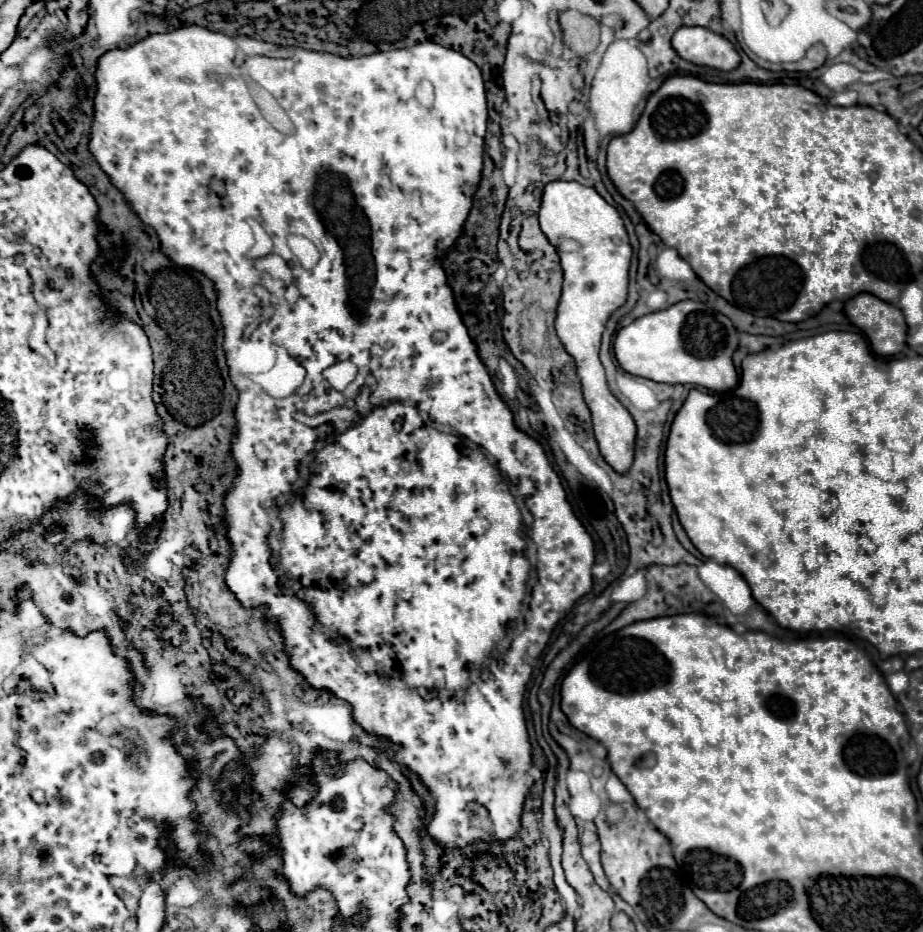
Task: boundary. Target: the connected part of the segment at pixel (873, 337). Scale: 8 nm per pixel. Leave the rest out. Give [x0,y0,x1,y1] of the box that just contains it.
[845,294,907,356]

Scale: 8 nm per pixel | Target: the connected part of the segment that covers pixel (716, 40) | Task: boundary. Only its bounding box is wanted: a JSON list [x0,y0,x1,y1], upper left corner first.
[671,26,741,72]

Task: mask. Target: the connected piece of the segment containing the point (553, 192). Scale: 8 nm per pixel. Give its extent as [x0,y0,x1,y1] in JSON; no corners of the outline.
[541,182,637,474]

